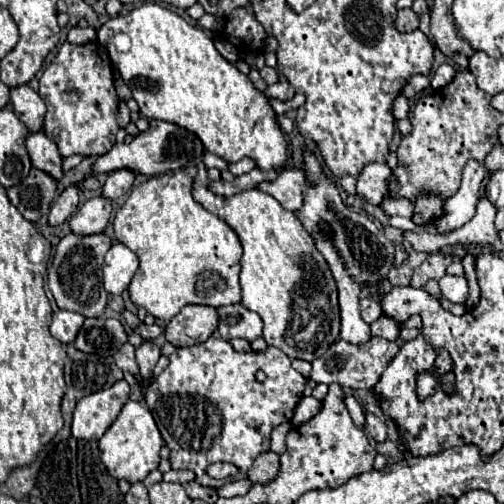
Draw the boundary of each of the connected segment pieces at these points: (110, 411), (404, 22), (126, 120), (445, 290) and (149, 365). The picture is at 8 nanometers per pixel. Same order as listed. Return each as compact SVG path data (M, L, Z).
M125 379L113 387L91 393L77 401L73 411L71 433L75 439L99 439L117 419L121 407L129 401L129 385Z
M399 9L397 19L395 19L395 27L401 33L411 33L419 27L419 17L411 9Z
M124 101L118 104L116 121L121 128L125 128L131 122L131 111Z
M445 275L439 279L441 293L451 301L451 303L465 303L467 299L467 279L457 277L457 275Z
M143 341L137 349L135 349L135 355L137 355L137 363L139 363L139 377L143 379L143 383L149 383L149 379L145 377L151 377L151 369L155 367L157 359L161 357L161 349L153 343L153 341Z

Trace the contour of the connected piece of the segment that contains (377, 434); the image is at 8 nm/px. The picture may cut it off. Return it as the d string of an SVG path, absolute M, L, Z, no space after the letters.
M365 413L365 417L367 417L367 433L377 441L377 443L381 443L381 441L385 441L387 439L387 425L385 425L385 421L383 419L379 419L377 415L373 415L373 413Z

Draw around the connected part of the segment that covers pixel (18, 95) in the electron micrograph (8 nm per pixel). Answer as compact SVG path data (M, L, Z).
M29 85L11 89L11 103L13 103L15 115L27 125L31 133L37 133L43 129L45 103Z

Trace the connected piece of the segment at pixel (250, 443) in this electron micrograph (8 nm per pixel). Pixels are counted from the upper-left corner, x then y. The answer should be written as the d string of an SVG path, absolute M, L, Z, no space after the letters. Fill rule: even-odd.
M209 337L201 345L175 349L175 353L169 355L167 369L145 385L143 397L165 439L165 445L171 449L171 467L189 469L197 475L199 485L217 489L225 483L245 479L253 459L259 453L269 451L269 435L273 427L291 419L293 409L303 395L303 387L305 379L291 367L291 359L281 349L267 347L265 351L235 351L227 339ZM257 371L267 375L265 383L257 383ZM217 461L233 463L239 471L227 479L213 479L205 473L205 469Z

